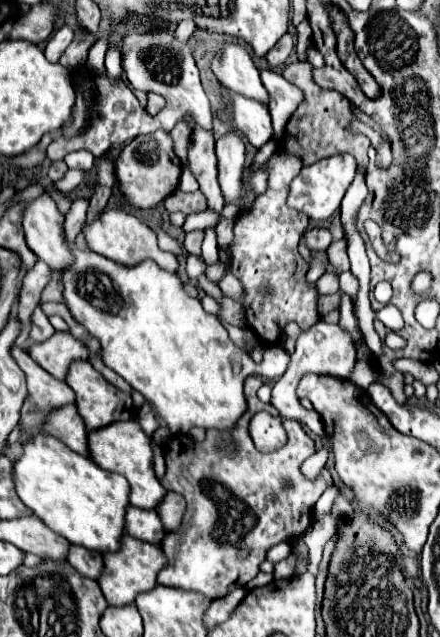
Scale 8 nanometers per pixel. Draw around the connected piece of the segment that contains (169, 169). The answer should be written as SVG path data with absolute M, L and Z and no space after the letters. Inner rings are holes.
M155 131L149 135L139 135L127 143L117 159L117 179L125 201L135 209L153 209L167 195L171 195L179 185L181 161L173 151L173 139L169 131Z

